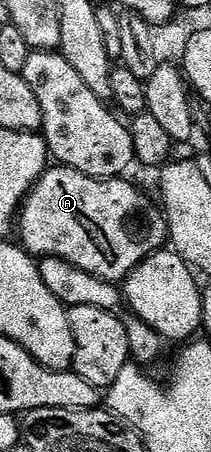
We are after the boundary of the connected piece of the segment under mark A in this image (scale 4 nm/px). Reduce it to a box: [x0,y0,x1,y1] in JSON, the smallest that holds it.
[19,167,170,282]

